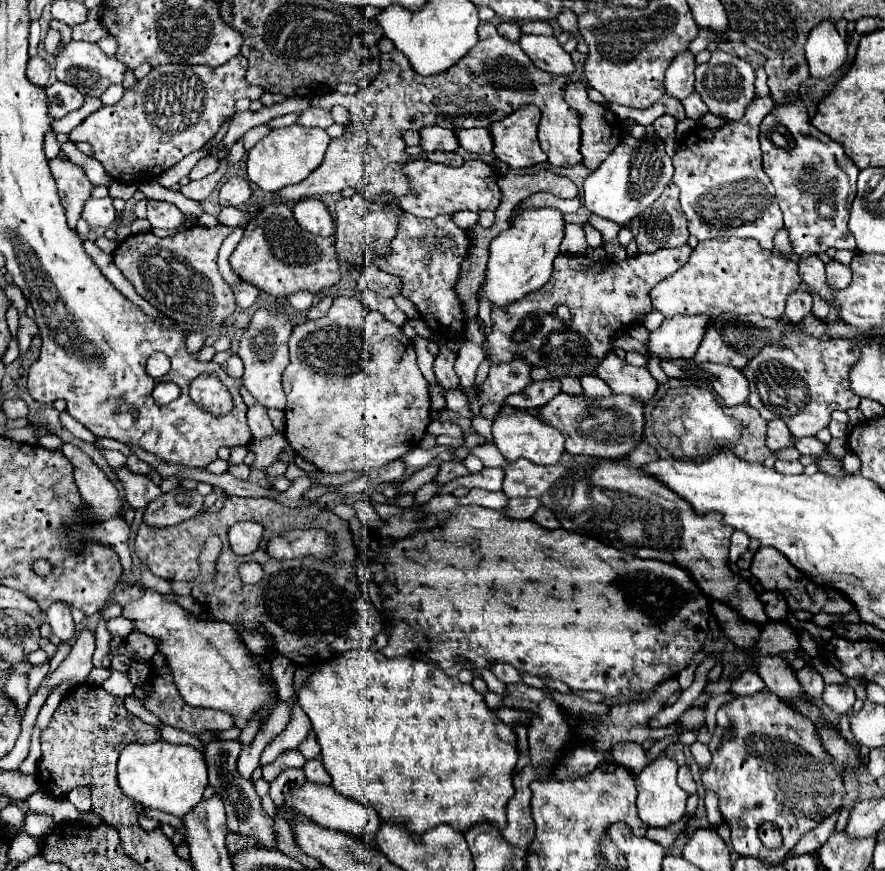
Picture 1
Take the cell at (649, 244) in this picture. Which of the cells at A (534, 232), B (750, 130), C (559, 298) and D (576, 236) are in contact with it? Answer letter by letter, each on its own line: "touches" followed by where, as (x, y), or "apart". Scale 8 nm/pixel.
A: apart
B: touches (680, 206)
C: touches (661, 249)
D: apart

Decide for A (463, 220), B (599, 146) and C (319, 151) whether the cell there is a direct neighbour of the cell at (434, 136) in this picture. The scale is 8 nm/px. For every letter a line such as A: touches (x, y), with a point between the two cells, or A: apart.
A: apart
B: apart
C: apart

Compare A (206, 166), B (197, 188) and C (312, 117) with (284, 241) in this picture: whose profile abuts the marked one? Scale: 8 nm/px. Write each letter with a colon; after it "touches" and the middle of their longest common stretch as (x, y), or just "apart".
A: apart
B: apart
C: apart

